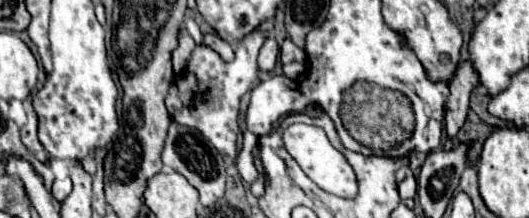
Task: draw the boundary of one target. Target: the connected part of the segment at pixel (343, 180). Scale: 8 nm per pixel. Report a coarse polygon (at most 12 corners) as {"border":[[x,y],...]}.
{"border":[[292,124],[284,146],[324,192],[354,198],[356,176],[318,126]]}

